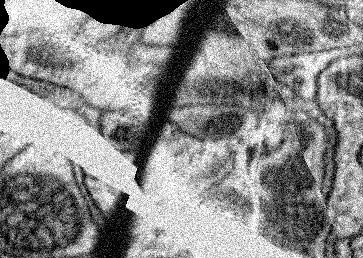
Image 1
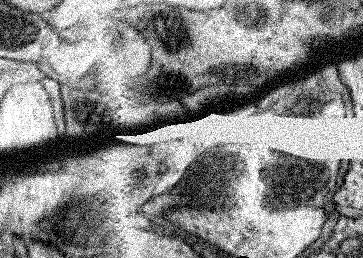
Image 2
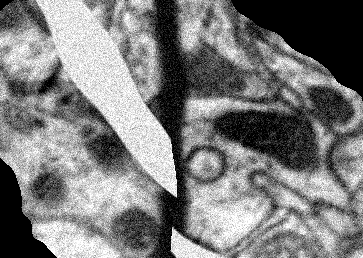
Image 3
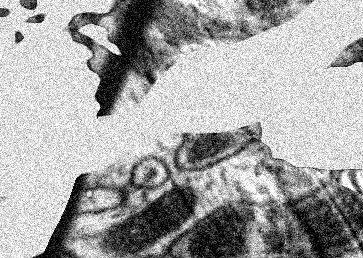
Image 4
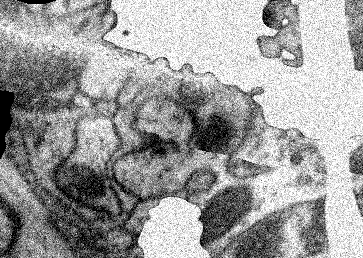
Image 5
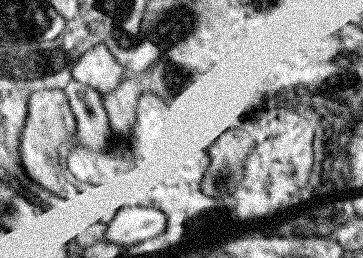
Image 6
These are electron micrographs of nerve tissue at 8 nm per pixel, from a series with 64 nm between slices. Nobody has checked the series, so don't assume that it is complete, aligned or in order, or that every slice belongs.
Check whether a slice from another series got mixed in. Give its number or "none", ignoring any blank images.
none

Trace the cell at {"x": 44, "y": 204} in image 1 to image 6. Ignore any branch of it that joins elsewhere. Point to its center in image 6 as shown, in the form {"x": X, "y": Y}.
{"x": 49, "y": 108}

